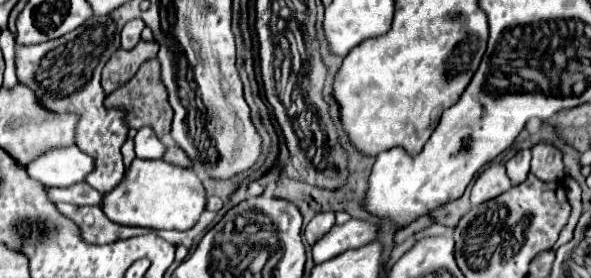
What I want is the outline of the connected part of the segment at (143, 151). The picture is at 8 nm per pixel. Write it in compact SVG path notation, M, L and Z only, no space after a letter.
M140 128L134 136L134 150L138 158L146 158L146 160L154 160L154 158L162 158L164 154L164 144L156 138L156 134L150 128Z

